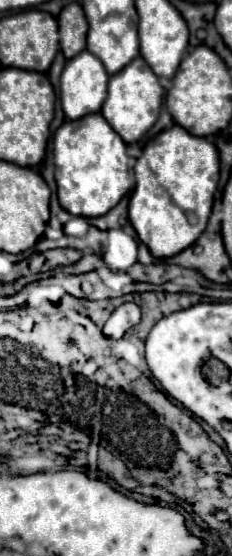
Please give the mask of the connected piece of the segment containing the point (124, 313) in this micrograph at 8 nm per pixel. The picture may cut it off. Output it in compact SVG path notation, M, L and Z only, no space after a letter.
M124 303L112 311L110 319L104 325L104 335L120 339L125 334L125 329L130 329L141 320L141 309L136 303Z

